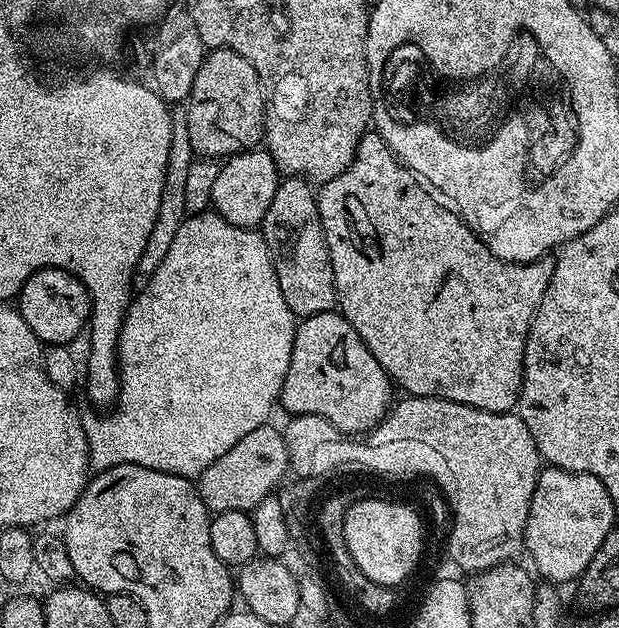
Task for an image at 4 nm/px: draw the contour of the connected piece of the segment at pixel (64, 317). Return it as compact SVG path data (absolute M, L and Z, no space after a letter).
M59 267L41 268L31 274L31 278L21 286L20 300L20 314L42 345L69 344L80 332L82 335L86 331L91 311L87 290L79 278Z

